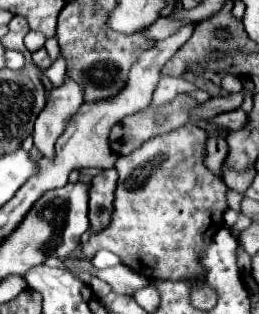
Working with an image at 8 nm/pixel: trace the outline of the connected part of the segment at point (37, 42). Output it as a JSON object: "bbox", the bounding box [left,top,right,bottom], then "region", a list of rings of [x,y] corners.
{"bbox":[25,31,45,53],"region":[[[29,31],[27,33],[27,37],[25,37],[25,47],[33,53],[33,51],[37,51],[37,49],[41,49],[45,45],[45,35],[43,33],[33,33],[33,31]]]}

